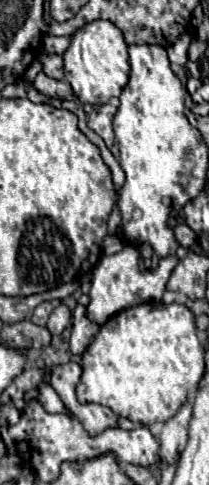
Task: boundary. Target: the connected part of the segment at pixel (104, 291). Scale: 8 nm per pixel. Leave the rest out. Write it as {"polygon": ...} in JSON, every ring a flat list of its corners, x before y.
{"polygon":[[126,245,120,253,116,255,106,255,100,259,98,267,94,269,94,279,92,279,92,289,90,289,90,303,86,307,86,317,96,323,104,325,114,313,120,313,122,309,128,309,130,305,140,305,140,303,160,303,162,293,166,291,166,283,170,279,172,269,178,263,176,255,162,257,156,269,146,269,140,271,138,267,138,249,132,245]]}

